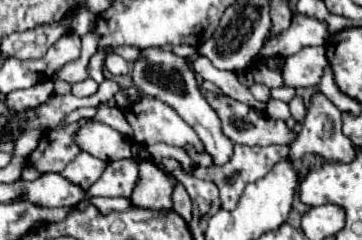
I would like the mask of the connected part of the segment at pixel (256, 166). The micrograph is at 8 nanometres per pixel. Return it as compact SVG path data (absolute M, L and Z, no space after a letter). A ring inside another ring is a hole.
M234 144L234 154L232 154L232 158L226 164L222 164L222 166L210 166L210 168L196 166L192 170L192 176L202 178L202 180L212 180L218 186L218 190L220 190L222 208L224 210L234 210L234 206L238 204L238 198L242 196L244 186L250 184L250 182L256 182L258 178L264 178L274 168L274 164L278 164L282 158L286 158L286 154L288 154L288 146L278 146L278 144L266 146L266 148L262 148L262 146L238 146L238 144Z

